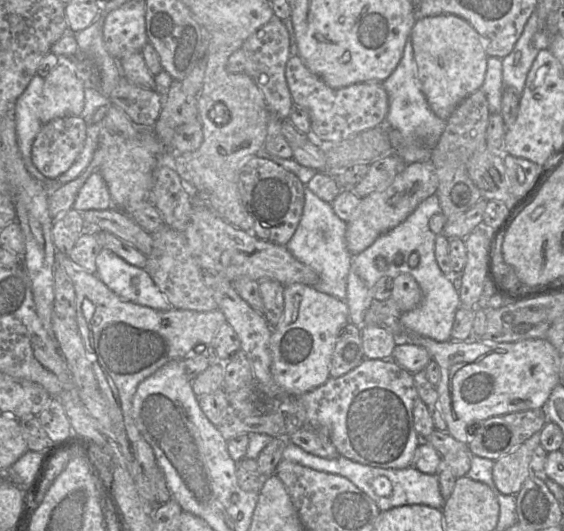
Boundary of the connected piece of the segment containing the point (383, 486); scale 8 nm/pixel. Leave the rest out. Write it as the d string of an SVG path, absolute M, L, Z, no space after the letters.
M289 442L284 449L282 459L298 463L311 469L343 476L375 501L381 511L403 505L422 504L436 509L442 509L445 499L439 488L438 475L422 473L415 467L404 469L384 469L364 465L339 455L334 459L324 459L304 451L299 446Z

